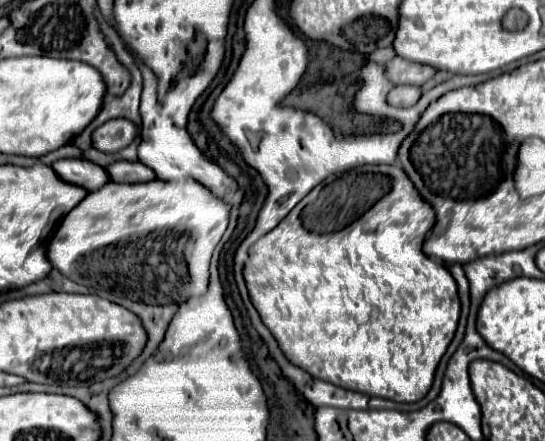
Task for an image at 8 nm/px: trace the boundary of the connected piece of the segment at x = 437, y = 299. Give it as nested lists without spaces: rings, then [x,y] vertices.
[[[401,166],[381,168],[381,172],[389,172],[389,176],[395,178],[393,192],[389,192],[389,196],[385,196],[385,200],[379,200],[369,212],[365,212],[361,218],[357,218],[353,224],[349,224],[349,228],[343,228],[341,232],[331,232],[329,236],[313,236],[313,232],[305,232],[305,228],[301,228],[301,216],[299,216],[297,208],[293,208],[275,230],[265,234],[249,250],[249,258],[245,262],[245,280],[247,280],[251,300],[253,300],[255,308],[259,310],[265,326],[273,332],[273,336],[279,342],[279,348],[285,352],[285,356],[295,366],[301,366],[311,376],[323,378],[323,380],[343,386],[347,390],[357,390],[361,394],[389,398],[395,402],[419,402],[431,390],[437,366],[439,366],[441,358],[445,356],[451,340],[455,338],[455,332],[459,326],[459,316],[461,316],[461,300],[459,300],[459,292],[457,292],[457,282],[451,276],[451,272],[443,264],[431,260],[429,256],[425,256],[425,252],[421,252],[421,244],[425,244],[425,240],[429,238],[429,232],[433,230],[433,208],[429,208],[429,204],[425,204],[425,200],[421,200],[421,194],[417,192],[417,188],[413,188],[413,182],[409,182],[409,176],[405,176],[405,170]]]

